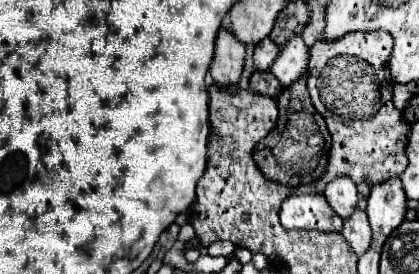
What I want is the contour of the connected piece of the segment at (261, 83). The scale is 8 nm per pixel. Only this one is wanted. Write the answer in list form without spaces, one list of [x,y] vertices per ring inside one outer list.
[[[254,70],[252,76],[250,76],[250,90],[258,92],[258,94],[264,94],[264,96],[270,96],[270,98],[276,98],[282,90],[282,84],[274,78],[272,72]]]

